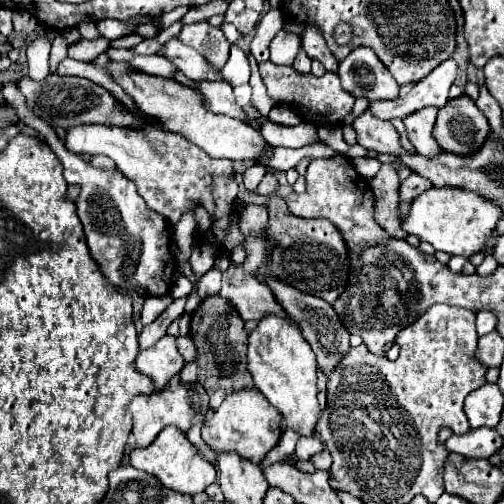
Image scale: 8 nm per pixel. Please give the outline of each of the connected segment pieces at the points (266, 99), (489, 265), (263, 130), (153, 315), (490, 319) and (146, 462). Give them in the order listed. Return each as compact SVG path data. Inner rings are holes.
M247 53L247 58L251 67L250 86L252 86L252 106L262 114L268 116L268 112L272 110L272 106L276 104L276 100L270 98L270 94L266 92L266 86L258 74L258 63L251 53Z
M486 254L481 265L477 267L476 272L479 275L487 276L492 273L498 265L498 262L496 262L496 259L492 256L492 254Z
M264 120L260 126L260 134L266 138L266 142L270 142L270 146L284 146L284 148L302 148L318 142L316 126L310 122L302 122L298 126L282 126Z
M170 292L160 298L152 296L147 297L140 317L142 324L145 326L156 320L173 300L174 298Z
M488 312L488 314L478 314L478 318L476 318L478 336L484 336L484 334L492 332L492 330L496 328L496 324L498 324L498 320L496 320L496 316L494 316L492 312Z
M176 426L164 428L148 448L132 450L130 464L138 470L144 470L144 472L156 476L170 490L176 490L180 494L190 494L190 496L204 492L206 486L210 486L216 478L216 466L212 462L208 462L204 456L200 456L198 448L194 444L190 444L186 434L182 430L178 430Z

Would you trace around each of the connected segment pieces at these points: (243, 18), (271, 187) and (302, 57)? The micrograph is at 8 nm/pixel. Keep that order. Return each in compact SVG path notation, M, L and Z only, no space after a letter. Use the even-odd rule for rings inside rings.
M245 8L244 12L238 14L233 24L242 35L247 35L258 24L260 17L256 11Z
M268 172L268 174L262 178L262 182L258 184L258 194L268 196L268 194L272 194L276 188L278 188L278 178L276 178L276 174Z
M300 50L298 58L294 60L292 68L298 72L298 74L310 74L310 58L304 54L304 50Z

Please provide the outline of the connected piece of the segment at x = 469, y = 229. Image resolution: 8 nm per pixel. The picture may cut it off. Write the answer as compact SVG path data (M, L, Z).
M430 188L412 202L410 214L402 222L402 228L424 242L430 242L436 250L442 250L450 256L470 258L472 254L486 248L486 242L496 232L496 224L500 222L500 218L502 208L476 192L458 188Z

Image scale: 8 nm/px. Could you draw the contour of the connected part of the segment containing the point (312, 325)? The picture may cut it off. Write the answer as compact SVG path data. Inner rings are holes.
M264 278L264 282L268 282L268 286L274 288L274 296L278 298L278 302L282 302L282 306L286 306L286 314L290 314L290 318L294 318L294 322L298 322L300 332L304 334L306 342L312 346L312 350L316 354L318 368L324 374L330 374L334 364L338 364L342 360L342 354L346 354L348 348L350 348L350 342L348 342L350 334L342 326L340 318L334 314L334 308L328 302L324 302L322 298L316 298L316 296L304 294L300 290L294 290L292 286L288 286L284 282L278 282L276 278Z

